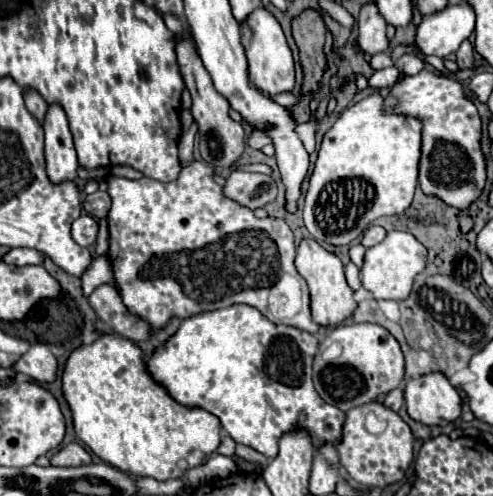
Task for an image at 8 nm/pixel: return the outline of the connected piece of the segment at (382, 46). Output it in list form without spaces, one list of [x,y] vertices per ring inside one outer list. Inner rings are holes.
[[[367,1],[359,13],[359,45],[365,53],[375,55],[389,49],[389,39],[385,35],[385,19],[379,13],[375,1]]]

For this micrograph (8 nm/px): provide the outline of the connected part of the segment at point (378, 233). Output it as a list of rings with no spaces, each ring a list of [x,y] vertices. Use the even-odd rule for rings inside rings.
[[[371,225],[371,227],[363,233],[361,245],[363,245],[363,247],[373,247],[373,245],[377,245],[379,241],[383,241],[385,235],[387,235],[387,231],[385,231],[383,227],[379,227],[379,225]]]

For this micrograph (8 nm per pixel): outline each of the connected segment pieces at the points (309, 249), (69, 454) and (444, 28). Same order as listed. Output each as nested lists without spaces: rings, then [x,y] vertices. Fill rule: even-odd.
[[[305,239],[305,241],[301,241],[301,245],[297,249],[295,265],[297,265],[297,271],[301,273],[301,277],[309,285],[309,291],[311,291],[311,315],[313,315],[313,321],[319,327],[335,327],[335,325],[343,323],[347,317],[353,315],[353,311],[357,309],[357,303],[353,299],[351,287],[345,281],[343,263],[341,263],[341,259],[337,255],[329,253],[317,241]]]
[[[75,441],[65,445],[61,451],[57,451],[51,457],[51,465],[59,465],[59,467],[79,467],[79,465],[89,465],[89,463],[91,463],[91,455]]]
[[[461,3],[461,5],[447,5],[443,11],[433,13],[431,17],[423,17],[421,25],[417,27],[417,35],[415,35],[415,43],[417,47],[425,53],[425,55],[437,55],[441,59],[453,55],[459,45],[471,37],[471,33],[475,31],[475,11],[469,3]]]

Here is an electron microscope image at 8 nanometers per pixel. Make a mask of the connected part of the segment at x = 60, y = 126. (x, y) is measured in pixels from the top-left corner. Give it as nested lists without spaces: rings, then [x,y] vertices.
[[[51,105],[47,109],[43,131],[45,131],[47,175],[51,183],[75,181],[79,163],[75,157],[75,147],[67,125],[67,117],[63,109],[59,109],[59,105]]]

